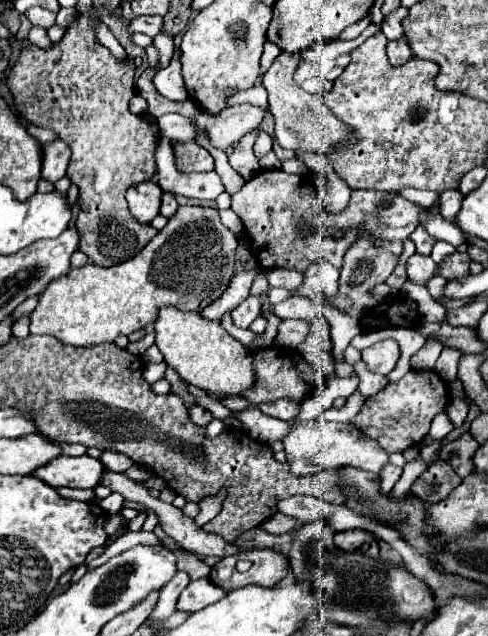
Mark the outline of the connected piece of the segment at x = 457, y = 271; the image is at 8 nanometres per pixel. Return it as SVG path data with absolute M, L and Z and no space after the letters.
M450 254L446 256L440 264L438 264L438 270L436 274L438 276L444 276L444 278L454 278L454 276L460 276L460 274L466 274L468 272L468 264L470 264L470 256L468 254Z

